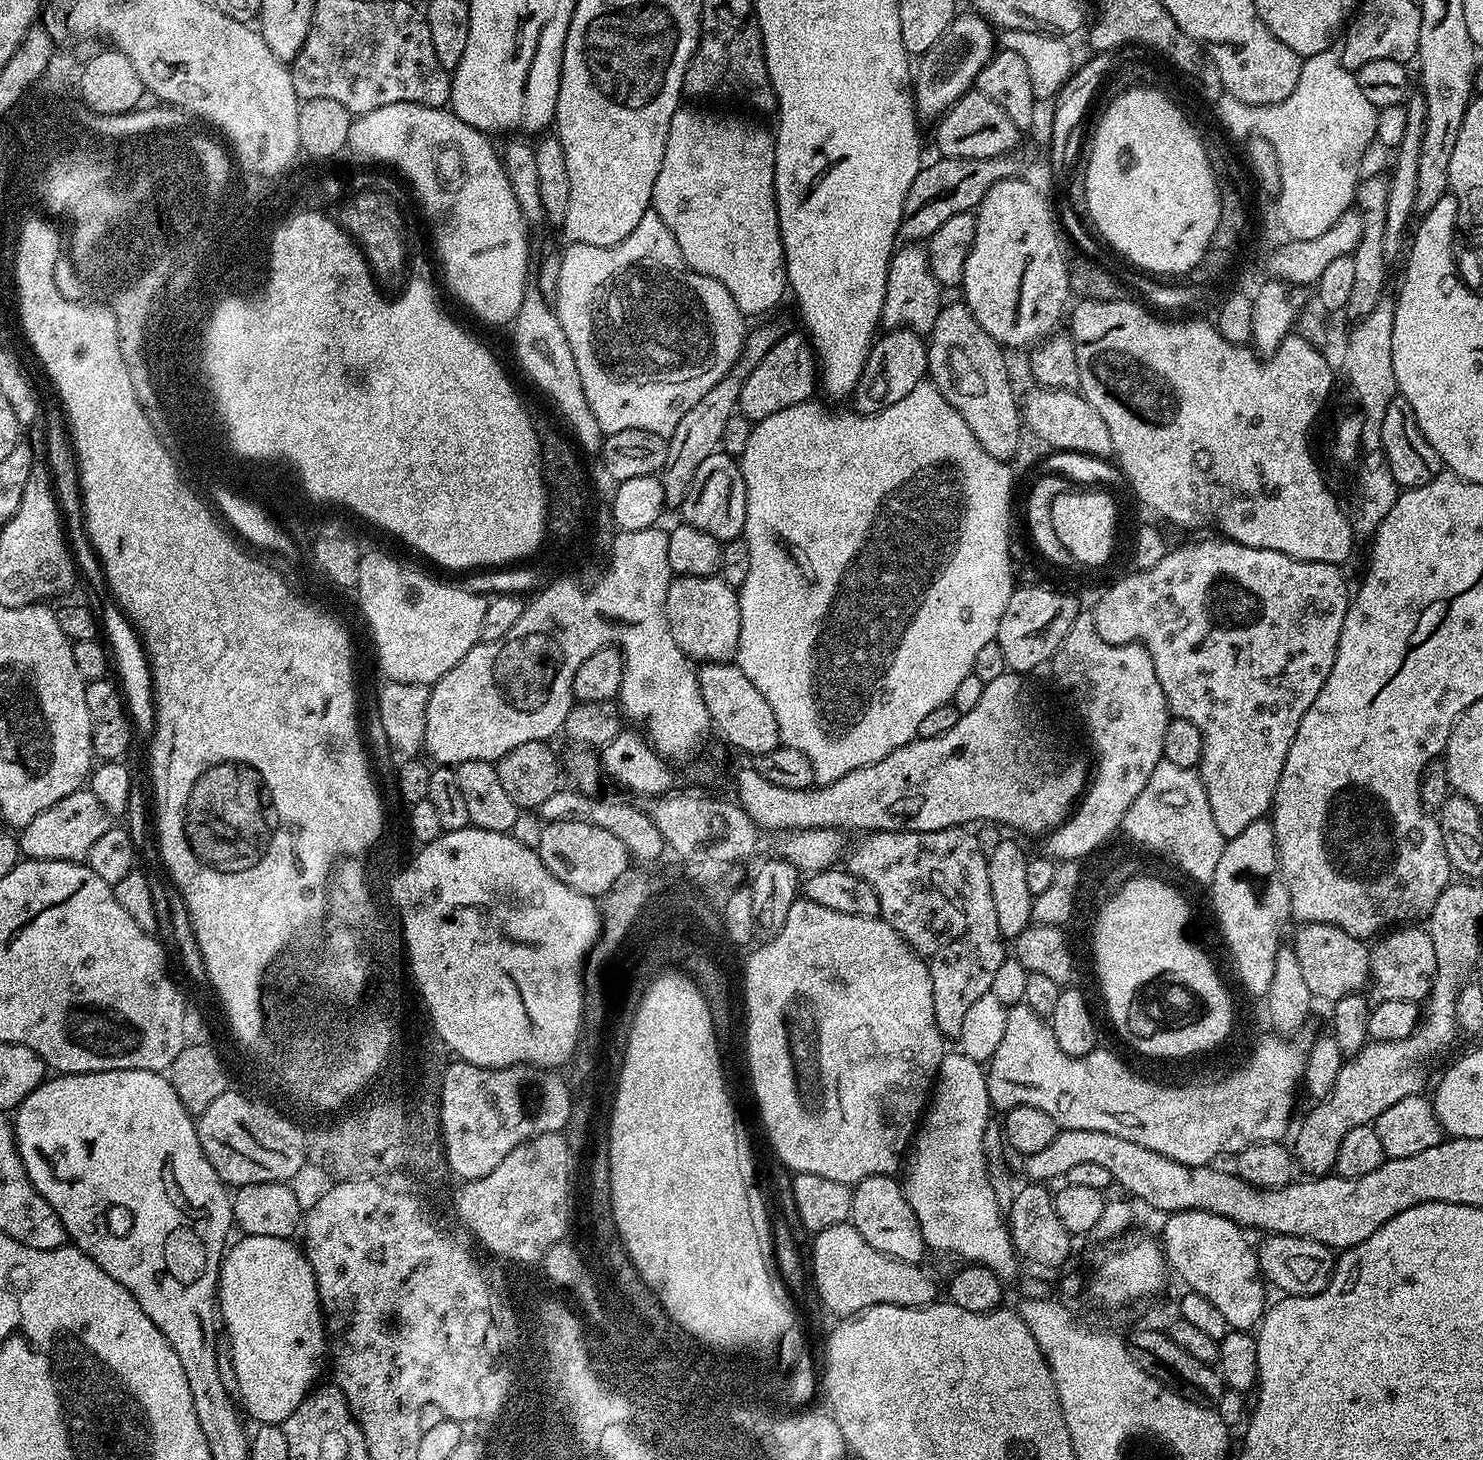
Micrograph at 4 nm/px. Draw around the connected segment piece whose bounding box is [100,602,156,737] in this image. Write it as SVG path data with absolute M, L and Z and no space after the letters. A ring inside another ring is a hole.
M106 602L100 608L100 626L107 647L109 648L112 662L118 670L118 684L121 695L125 700L129 720L132 721L133 731L151 737L156 728L155 692L152 684L151 661L144 649L143 640L135 627L127 623L122 608L114 602ZM110 628L116 628L116 636Z

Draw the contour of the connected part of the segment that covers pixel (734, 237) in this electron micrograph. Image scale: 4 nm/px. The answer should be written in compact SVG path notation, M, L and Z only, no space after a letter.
M681 106L670 118L666 150L652 191L652 208L666 222L682 258L698 274L722 282L745 317L760 316L780 304L789 291L776 209L776 141L773 133L744 120L719 120Z

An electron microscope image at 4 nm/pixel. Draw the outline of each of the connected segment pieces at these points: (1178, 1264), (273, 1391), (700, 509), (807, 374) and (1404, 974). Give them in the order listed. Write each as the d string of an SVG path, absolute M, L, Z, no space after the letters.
M1182 1210L1170 1212L1163 1217L1164 1240L1162 1251L1165 1261L1184 1279L1184 1288L1202 1294L1215 1308L1226 1317L1229 1329L1252 1330L1264 1318L1264 1288L1266 1281L1260 1275L1260 1264L1256 1260L1253 1245L1248 1245L1245 1229L1230 1218L1222 1218L1218 1214L1210 1214L1206 1210Z
M241 1235L239 1239L225 1251L220 1264L218 1316L230 1342L243 1411L247 1415L249 1412L257 1425L283 1425L284 1420L294 1414L298 1402L302 1402L317 1383L320 1359L326 1356L326 1321L318 1298L318 1286L314 1270L299 1243L261 1236Z
M717 450L698 466L698 474L694 474L694 482L690 482L690 490L686 490L686 498L680 503L679 515L682 514L683 523L694 526L698 530L706 530L706 534L714 534L721 542L738 540L744 535L746 526L746 482L735 455L727 456L724 450Z
M789 331L773 346L770 354L766 354L766 358L762 358L762 362L750 370L750 378L746 378L742 386L738 405L739 415L744 415L748 422L770 418L770 414L778 414L778 410L786 410L786 406L812 400L816 388L818 392L818 361L809 341L797 332Z
M1396 926L1385 931L1376 942L1377 944L1373 943L1370 948L1372 953L1370 988L1376 991L1375 999L1377 1001L1389 1000L1390 1002L1427 1001L1436 977L1434 942L1430 938L1427 927Z

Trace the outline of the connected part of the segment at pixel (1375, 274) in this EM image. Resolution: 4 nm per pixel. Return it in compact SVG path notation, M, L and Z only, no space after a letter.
M1365 175L1360 183L1356 185L1356 199L1354 201L1355 211L1360 213L1362 222L1364 223L1364 233L1362 238L1358 240L1358 246L1353 250L1351 257L1354 262L1354 283L1350 289L1350 302L1346 302L1343 311L1349 316L1349 321L1355 322L1363 318L1366 314L1370 314L1370 310L1374 310L1374 306L1380 301L1380 297L1385 295L1386 288L1384 283L1387 282L1387 264L1388 261L1384 257L1382 250L1382 234L1386 226L1386 200L1388 198L1388 180L1380 176Z

